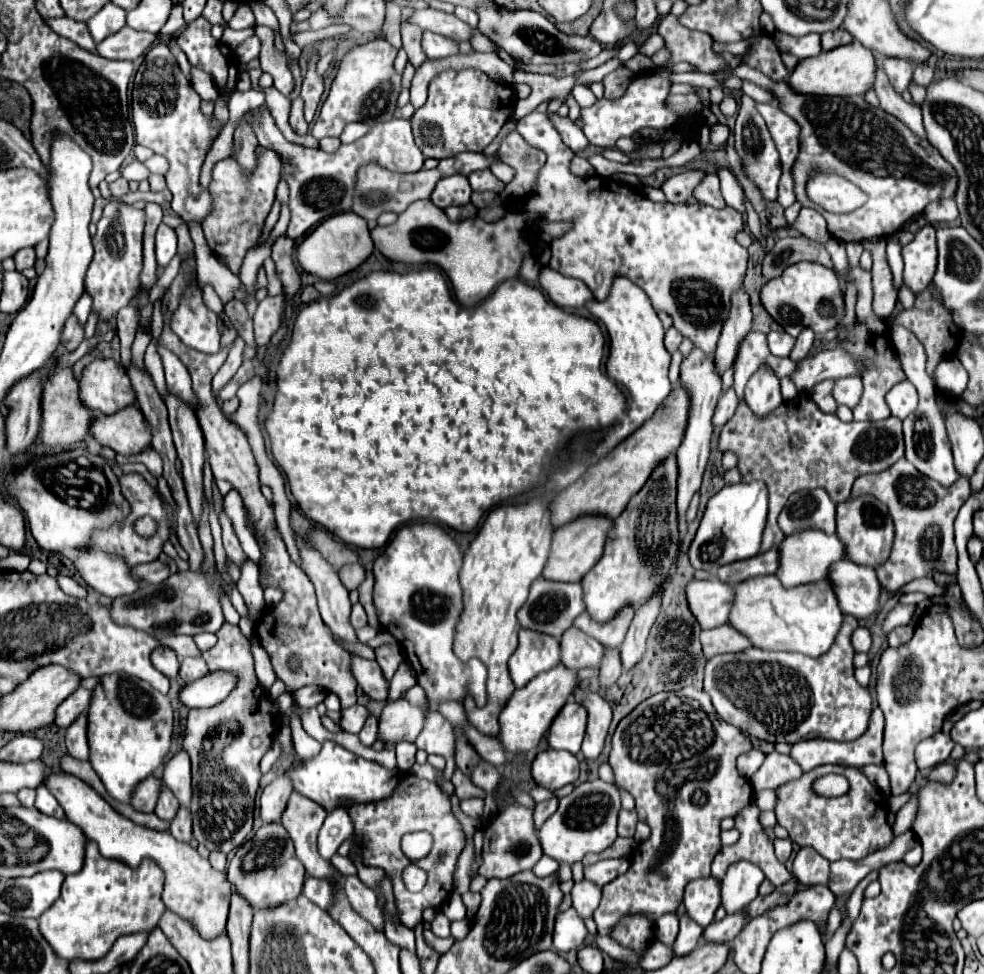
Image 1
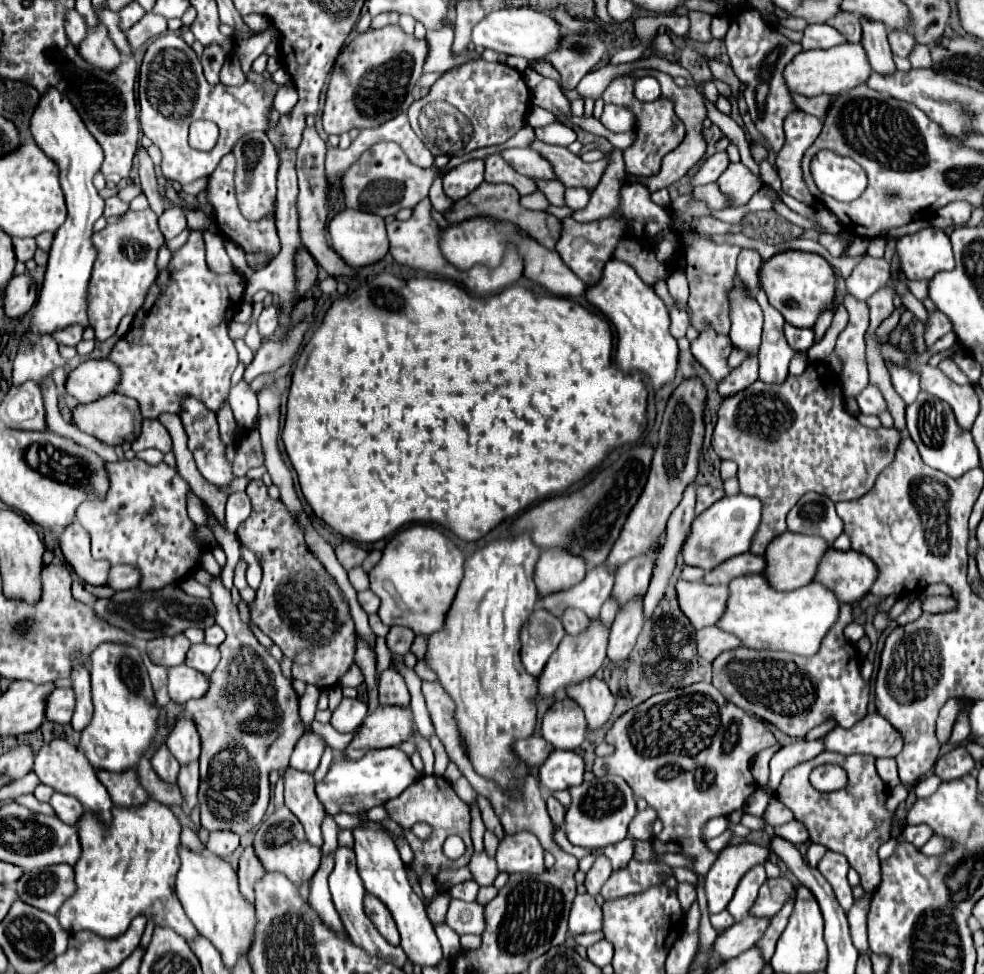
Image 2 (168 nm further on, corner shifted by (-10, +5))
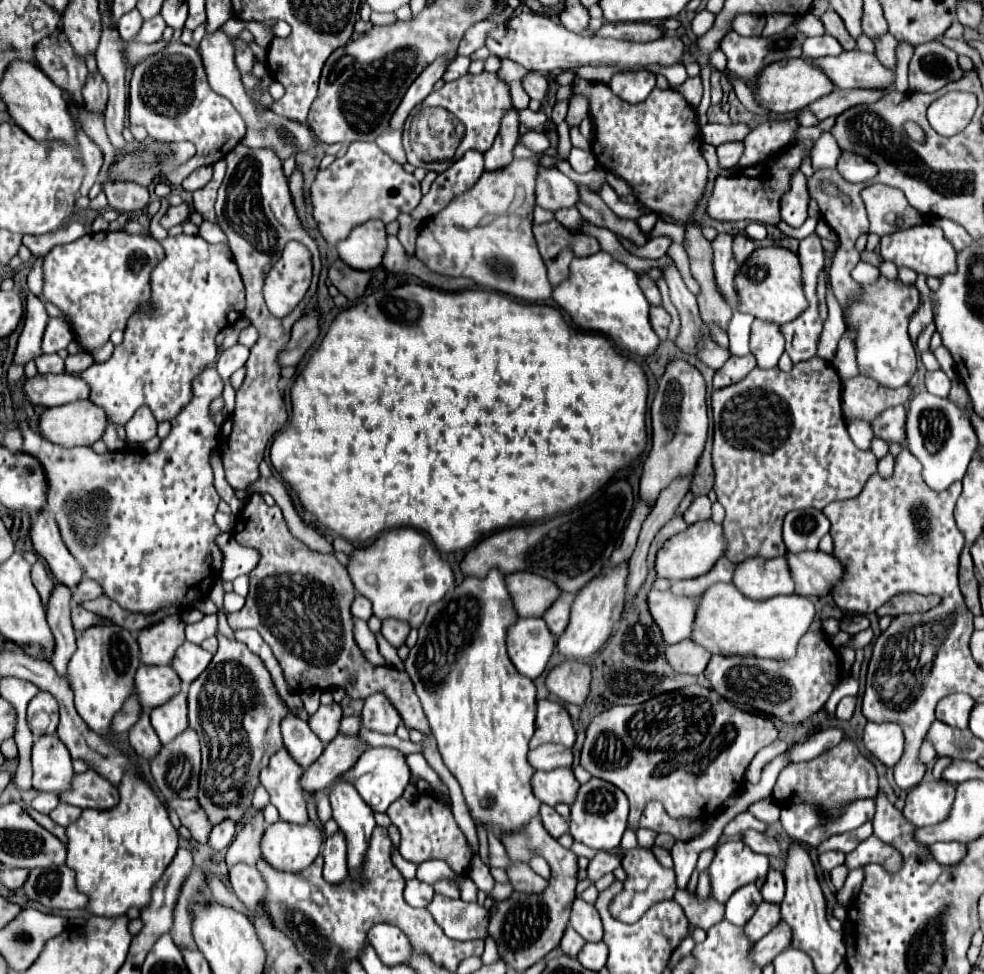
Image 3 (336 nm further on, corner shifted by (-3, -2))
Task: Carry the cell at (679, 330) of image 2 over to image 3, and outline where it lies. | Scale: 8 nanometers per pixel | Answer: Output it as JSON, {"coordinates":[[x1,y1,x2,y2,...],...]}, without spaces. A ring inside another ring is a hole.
{"coordinates":[[651,306,649,308,649,322,651,322,651,328,655,330,655,334,661,340,665,340,667,328,669,328,669,322,671,322,671,316,667,314,667,310,663,306]]}

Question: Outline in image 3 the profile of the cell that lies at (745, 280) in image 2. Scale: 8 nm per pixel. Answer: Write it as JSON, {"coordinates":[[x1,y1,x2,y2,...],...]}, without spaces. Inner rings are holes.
{"coordinates":[[735,234,735,240,733,240,733,254,737,258,737,262,745,262,745,258,755,250,755,244,751,238,747,238,745,234]]}

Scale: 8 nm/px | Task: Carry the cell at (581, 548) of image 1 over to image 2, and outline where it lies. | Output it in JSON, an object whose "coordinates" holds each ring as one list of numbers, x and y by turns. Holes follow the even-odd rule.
{"coordinates":[[562,547,544,549,540,553,540,563,536,563,536,587,540,587,540,595,544,595,544,591,560,591,560,587,572,587,580,583,584,575,586,575,586,559]]}

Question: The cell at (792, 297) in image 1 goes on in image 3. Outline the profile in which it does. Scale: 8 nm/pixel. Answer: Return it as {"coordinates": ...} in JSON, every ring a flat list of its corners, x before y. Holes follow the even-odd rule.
{"coordinates":[[781,246,755,248,753,254,739,266,735,274,737,288,737,310,751,314,761,320,769,320,775,324,785,324,797,318,801,310,805,310,807,302,801,290,801,264,797,254]]}

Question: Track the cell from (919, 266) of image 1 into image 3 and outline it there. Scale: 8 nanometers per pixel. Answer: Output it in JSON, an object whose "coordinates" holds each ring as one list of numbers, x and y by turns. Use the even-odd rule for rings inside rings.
{"coordinates":[[933,224,911,226,905,230,897,230,897,232,881,236,881,258,883,260,891,260,897,266,907,266,925,276,941,278,945,274,953,274,957,270,955,256,957,256,957,252,955,252,953,244,943,236,943,230]]}

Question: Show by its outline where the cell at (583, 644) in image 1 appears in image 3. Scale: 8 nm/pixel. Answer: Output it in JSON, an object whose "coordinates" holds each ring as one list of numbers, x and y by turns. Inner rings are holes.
{"coordinates":[[557,598,557,600,553,602,553,606,549,606,549,610,545,610,543,618,545,618,549,630,551,630,555,636,559,636,559,634,565,630,567,622,569,622,569,612,571,612,571,604,569,604,569,600,565,600,565,598]]}

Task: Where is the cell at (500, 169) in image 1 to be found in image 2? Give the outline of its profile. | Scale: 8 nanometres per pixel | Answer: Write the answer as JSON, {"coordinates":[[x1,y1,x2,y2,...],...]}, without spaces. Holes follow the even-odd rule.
{"coordinates":[[534,179,536,187,546,195,546,199,556,205,562,207,564,205,564,185,560,181,550,181,550,179]]}

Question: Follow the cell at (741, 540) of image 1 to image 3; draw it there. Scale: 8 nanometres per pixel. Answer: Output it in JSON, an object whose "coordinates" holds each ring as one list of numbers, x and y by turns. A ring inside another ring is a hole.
{"coordinates":[[711,520,697,522,689,526,685,532,669,538,661,550,657,550,655,556,655,572,657,578,667,580,685,580,685,578,697,578,701,574,707,574,717,558,723,556,725,542,723,542,723,528]]}

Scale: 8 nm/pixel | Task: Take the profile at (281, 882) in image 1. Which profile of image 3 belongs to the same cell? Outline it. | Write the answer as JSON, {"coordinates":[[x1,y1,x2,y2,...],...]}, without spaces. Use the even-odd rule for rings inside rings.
{"coordinates":[[279,820,267,826,261,840,263,858,277,870,305,870,321,852,323,830,307,820,305,824,289,824]]}

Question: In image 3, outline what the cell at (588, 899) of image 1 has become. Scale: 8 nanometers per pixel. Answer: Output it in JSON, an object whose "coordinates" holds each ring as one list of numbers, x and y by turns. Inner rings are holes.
{"coordinates":[[601,850,595,854,595,858,589,862,589,878,593,882,597,882,603,874,607,872,613,872,617,866,621,864,621,856,619,854,613,854,613,852,607,852,607,850]]}

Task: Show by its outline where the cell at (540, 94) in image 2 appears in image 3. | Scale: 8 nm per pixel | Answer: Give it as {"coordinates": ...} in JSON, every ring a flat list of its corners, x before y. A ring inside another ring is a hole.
{"coordinates":[[527,72,525,78,521,80,521,84,523,84,523,90,529,94,529,98,543,100,543,98,547,96,549,82,547,82,545,76,539,74,539,72]]}

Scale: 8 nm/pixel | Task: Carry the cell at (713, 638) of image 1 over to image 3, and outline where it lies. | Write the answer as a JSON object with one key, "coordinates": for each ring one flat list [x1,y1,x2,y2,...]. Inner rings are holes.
{"coordinates":[[683,640,667,648,667,662,677,674,701,674,711,658,707,650,701,650,693,640]]}

